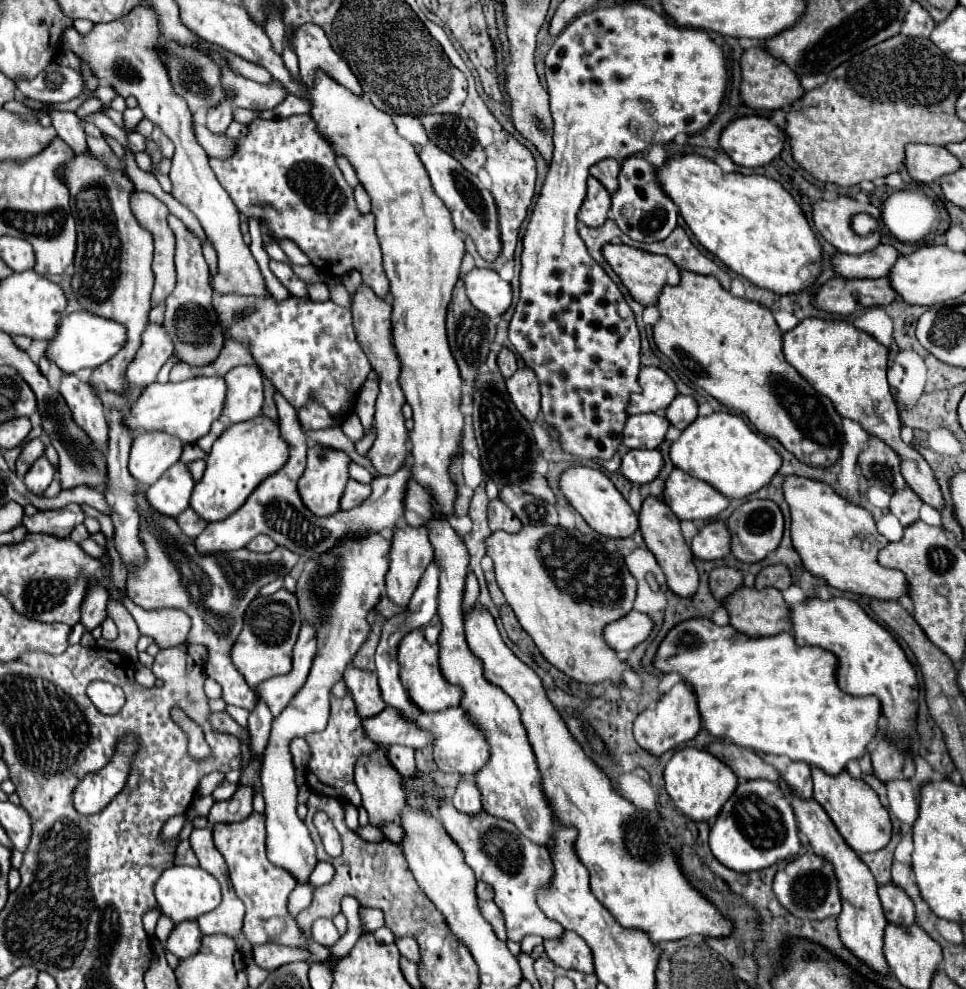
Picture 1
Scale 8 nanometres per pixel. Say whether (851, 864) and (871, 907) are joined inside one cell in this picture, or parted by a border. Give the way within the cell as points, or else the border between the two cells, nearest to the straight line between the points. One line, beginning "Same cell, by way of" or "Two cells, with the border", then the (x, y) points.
Same cell, by way of (870, 886)

